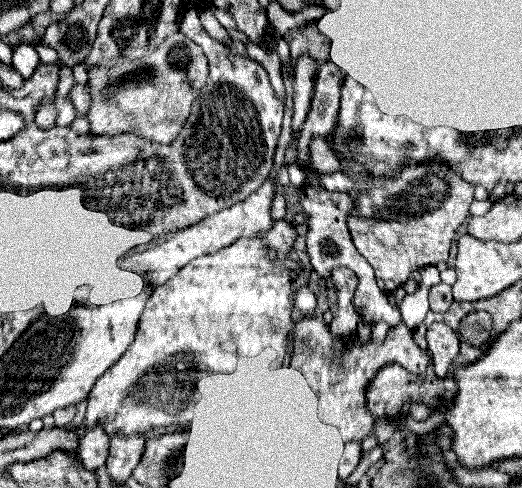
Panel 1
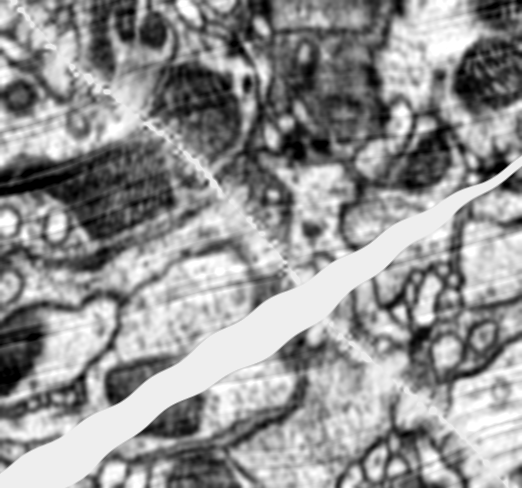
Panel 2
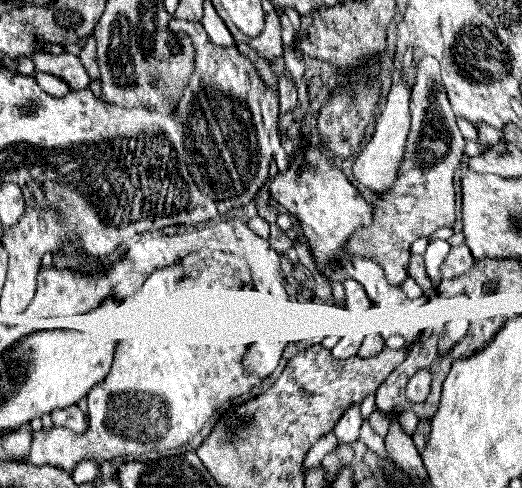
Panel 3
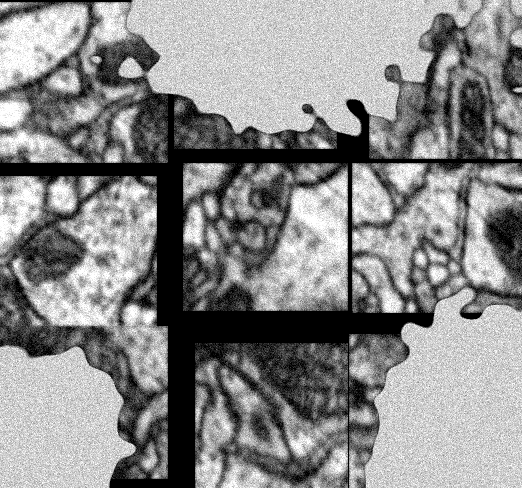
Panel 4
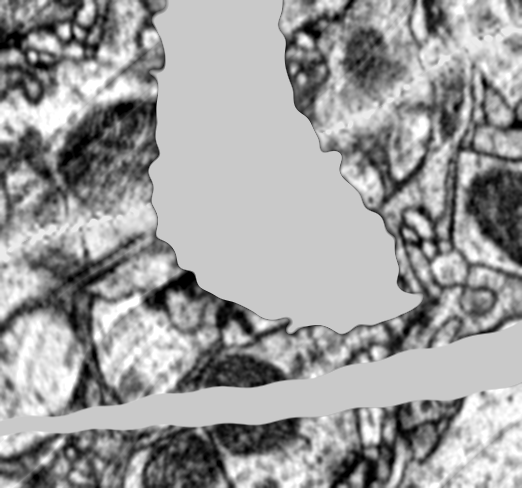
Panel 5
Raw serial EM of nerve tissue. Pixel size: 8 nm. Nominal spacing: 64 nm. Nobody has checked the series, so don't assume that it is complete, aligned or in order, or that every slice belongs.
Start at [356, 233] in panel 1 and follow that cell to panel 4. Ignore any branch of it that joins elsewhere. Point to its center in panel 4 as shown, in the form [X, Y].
[434, 212]

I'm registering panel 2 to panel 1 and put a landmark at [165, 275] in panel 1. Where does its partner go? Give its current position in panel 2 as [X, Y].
[151, 273]

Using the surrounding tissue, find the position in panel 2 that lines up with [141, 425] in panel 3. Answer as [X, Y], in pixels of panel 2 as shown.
[164, 421]

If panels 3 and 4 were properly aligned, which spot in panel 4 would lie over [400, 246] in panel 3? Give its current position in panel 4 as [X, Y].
[405, 255]

